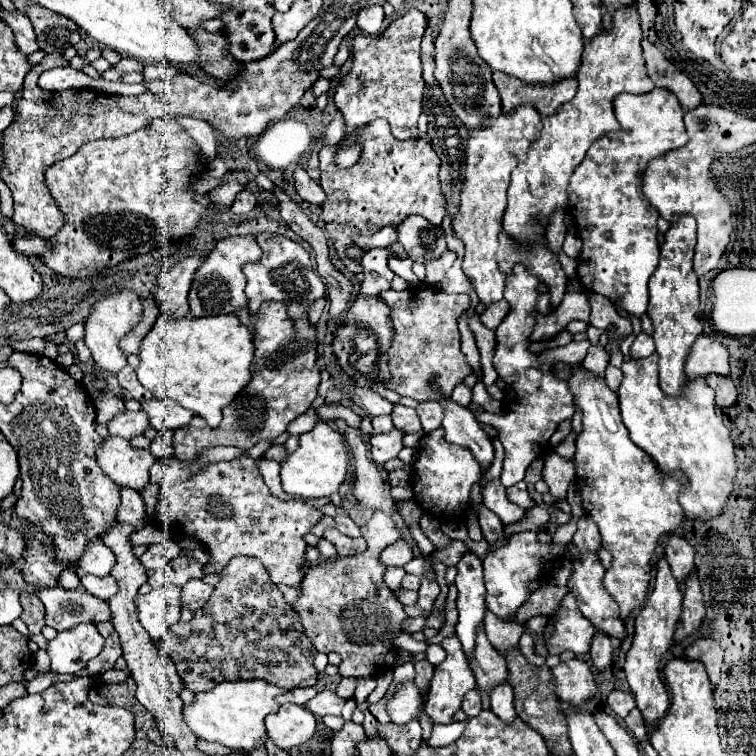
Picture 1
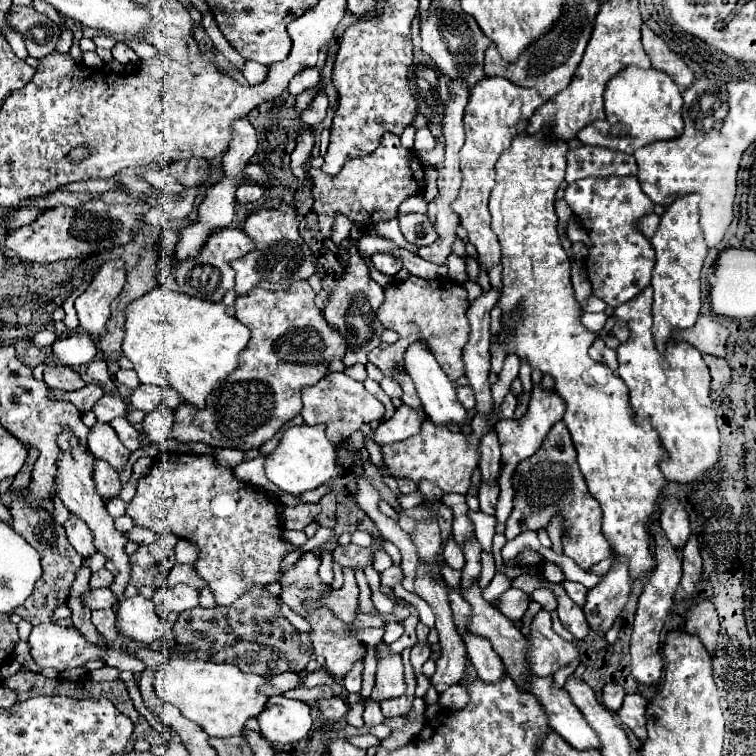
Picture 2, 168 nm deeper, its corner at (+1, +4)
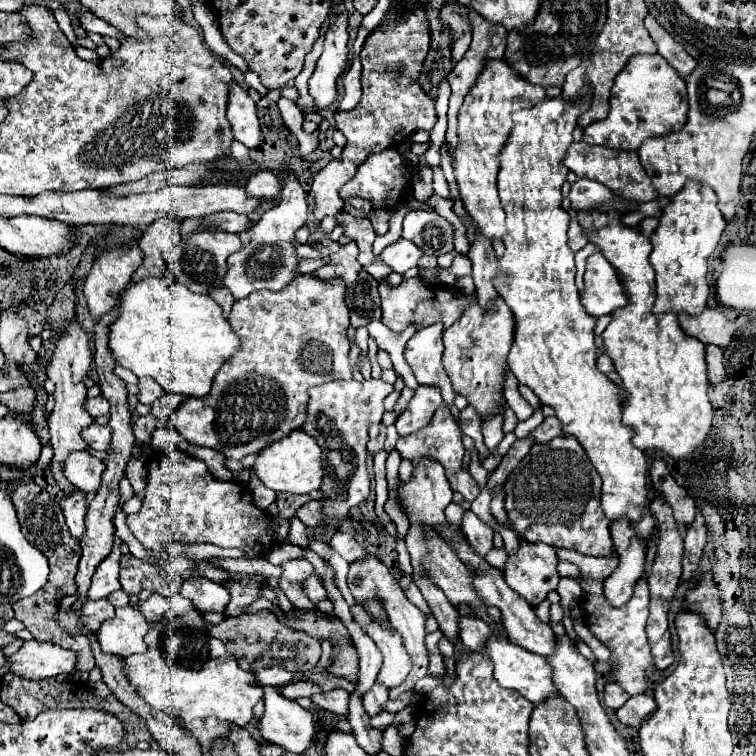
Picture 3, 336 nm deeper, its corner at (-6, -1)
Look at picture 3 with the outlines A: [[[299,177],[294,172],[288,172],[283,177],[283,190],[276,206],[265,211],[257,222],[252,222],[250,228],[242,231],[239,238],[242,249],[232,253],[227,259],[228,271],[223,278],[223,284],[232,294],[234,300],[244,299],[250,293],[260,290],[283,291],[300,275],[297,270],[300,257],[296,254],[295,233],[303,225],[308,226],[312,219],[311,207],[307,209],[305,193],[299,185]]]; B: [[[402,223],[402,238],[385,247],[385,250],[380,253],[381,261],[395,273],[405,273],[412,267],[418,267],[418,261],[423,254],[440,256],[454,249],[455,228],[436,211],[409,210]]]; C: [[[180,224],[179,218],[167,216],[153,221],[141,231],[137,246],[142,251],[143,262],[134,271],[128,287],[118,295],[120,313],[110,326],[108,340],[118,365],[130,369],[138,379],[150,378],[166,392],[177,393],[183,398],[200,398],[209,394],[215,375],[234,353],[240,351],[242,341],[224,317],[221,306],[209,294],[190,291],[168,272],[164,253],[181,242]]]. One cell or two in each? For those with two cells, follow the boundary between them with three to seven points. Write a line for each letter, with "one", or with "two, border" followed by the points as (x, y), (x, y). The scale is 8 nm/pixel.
A: one
B: two, border (402, 238), (410, 240), (424, 253)
C: two, border (167, 273), (161, 276), (149, 276), (130, 284)

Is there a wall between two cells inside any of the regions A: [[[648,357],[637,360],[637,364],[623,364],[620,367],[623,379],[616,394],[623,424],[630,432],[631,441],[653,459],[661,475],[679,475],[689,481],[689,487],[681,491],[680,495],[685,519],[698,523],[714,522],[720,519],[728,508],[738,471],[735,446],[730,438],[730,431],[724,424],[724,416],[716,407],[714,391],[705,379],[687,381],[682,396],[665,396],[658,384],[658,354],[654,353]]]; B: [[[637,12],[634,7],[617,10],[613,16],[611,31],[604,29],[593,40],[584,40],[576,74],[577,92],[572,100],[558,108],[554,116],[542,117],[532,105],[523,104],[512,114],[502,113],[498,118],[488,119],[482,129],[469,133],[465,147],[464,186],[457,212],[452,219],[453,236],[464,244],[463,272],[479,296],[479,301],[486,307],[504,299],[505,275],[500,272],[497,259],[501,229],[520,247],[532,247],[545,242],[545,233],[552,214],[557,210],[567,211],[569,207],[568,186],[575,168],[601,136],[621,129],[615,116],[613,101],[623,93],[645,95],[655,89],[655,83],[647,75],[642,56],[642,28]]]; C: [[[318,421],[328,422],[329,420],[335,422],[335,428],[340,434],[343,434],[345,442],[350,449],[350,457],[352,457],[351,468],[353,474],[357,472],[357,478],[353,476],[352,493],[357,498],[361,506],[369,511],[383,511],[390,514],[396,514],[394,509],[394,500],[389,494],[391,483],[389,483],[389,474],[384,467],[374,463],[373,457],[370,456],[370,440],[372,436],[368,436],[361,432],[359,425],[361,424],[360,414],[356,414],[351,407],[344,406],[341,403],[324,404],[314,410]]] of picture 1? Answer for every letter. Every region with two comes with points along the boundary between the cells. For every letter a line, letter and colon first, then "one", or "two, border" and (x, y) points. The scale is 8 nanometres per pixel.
A: one
B: two, border (542, 117), (539, 135), (528, 148), (526, 157), (510, 174), (502, 228)
C: two, border (333, 420), (341, 418), (352, 427), (359, 428)

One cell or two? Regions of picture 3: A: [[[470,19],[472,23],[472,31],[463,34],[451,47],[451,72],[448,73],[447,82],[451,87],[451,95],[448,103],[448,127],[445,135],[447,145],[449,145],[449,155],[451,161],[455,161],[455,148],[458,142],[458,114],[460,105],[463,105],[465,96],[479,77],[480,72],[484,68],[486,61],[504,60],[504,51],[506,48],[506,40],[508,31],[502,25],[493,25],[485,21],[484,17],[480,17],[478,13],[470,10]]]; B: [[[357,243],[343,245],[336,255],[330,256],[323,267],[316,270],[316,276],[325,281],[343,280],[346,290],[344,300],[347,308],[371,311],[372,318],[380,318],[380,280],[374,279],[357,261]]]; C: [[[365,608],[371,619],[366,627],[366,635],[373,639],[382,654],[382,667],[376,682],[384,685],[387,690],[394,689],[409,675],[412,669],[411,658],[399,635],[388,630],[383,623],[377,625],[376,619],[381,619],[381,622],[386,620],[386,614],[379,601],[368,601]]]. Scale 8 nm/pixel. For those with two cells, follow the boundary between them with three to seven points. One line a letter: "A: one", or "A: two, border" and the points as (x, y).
A: two, border (472, 31), (468, 47), (452, 69)
B: one
C: one

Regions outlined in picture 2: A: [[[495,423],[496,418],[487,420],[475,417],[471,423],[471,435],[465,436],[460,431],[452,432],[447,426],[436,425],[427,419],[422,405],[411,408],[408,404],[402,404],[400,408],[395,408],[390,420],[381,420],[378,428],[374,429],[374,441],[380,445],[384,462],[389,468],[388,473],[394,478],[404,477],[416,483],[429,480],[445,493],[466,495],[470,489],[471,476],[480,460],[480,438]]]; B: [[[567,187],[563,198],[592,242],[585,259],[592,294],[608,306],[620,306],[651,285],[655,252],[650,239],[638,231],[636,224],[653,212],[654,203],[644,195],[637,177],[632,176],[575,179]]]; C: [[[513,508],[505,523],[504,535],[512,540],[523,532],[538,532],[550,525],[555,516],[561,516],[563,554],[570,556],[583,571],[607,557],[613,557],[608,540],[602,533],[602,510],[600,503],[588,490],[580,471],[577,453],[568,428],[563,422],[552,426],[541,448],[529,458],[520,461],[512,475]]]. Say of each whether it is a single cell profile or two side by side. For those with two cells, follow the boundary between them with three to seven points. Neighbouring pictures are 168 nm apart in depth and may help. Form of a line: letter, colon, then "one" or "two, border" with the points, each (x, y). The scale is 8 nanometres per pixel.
A: two, border (426, 419), (420, 425), (420, 429), (410, 437), (385, 443), (381, 447)
B: one
C: one

